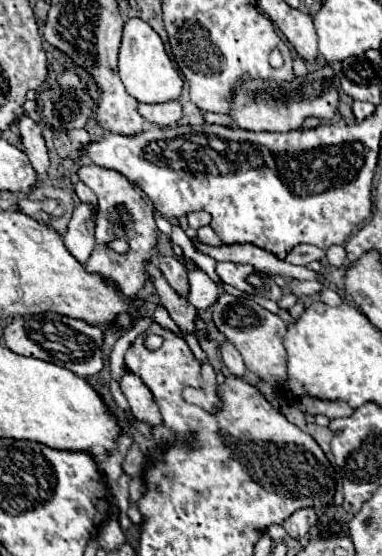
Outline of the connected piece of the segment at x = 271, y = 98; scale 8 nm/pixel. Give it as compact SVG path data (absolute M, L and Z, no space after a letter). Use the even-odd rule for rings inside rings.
M321 66L309 72L305 78L293 82L269 82L269 80L247 80L235 88L231 102L231 118L235 128L253 132L291 132L297 130L305 118L333 118L339 106L339 76L331 66Z

